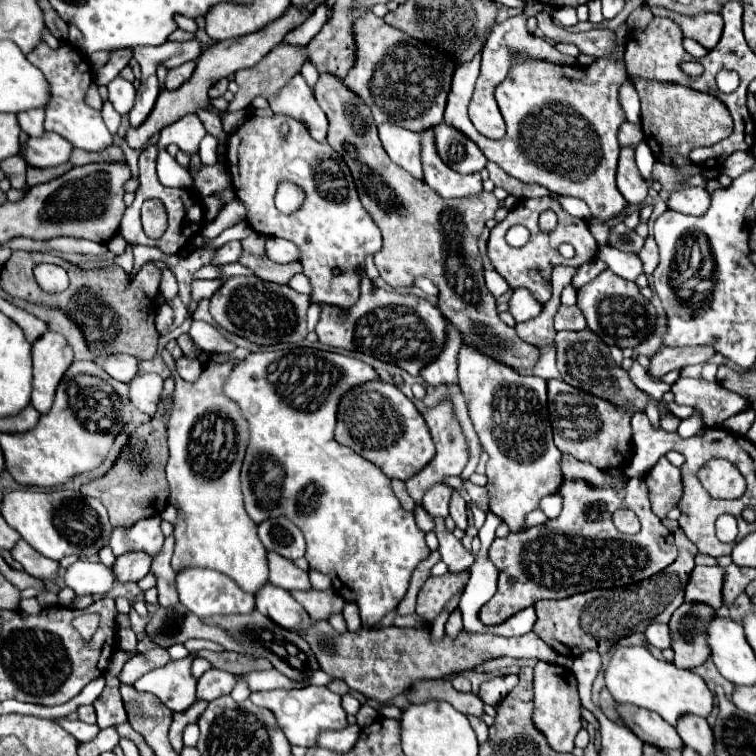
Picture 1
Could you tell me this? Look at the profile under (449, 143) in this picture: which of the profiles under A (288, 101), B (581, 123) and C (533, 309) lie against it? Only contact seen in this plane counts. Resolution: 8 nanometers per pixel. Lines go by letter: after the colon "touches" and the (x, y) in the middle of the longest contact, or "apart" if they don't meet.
A: apart
B: touches (468, 138)
C: apart

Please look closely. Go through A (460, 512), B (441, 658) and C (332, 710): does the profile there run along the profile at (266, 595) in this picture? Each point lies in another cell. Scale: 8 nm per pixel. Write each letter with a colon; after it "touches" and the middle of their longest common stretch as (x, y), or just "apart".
A: apart
B: touches (306, 628)
C: apart

